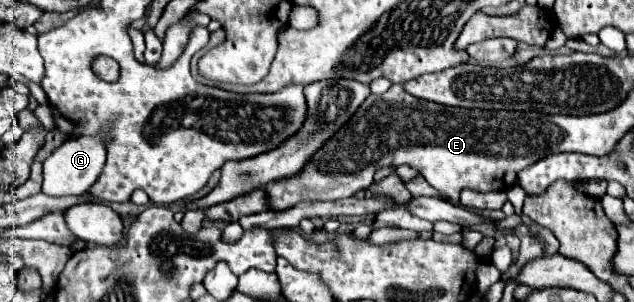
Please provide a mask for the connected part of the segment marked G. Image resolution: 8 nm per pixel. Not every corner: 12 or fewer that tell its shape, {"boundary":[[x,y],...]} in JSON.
{"boundary":[[106,134],[68,138],[44,160],[42,192],[86,194]]}

